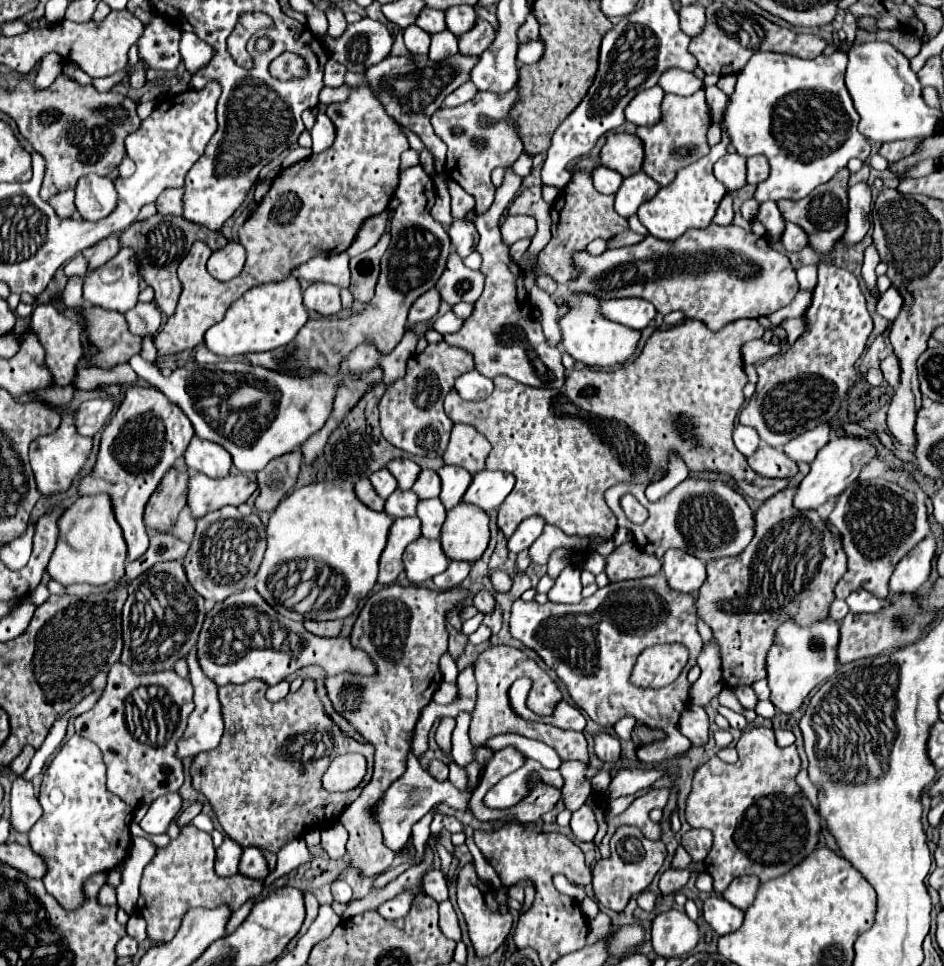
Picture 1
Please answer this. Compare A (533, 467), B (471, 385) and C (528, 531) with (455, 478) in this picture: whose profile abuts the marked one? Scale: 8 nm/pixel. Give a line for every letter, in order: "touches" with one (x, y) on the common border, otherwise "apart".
A: apart
B: apart
C: apart

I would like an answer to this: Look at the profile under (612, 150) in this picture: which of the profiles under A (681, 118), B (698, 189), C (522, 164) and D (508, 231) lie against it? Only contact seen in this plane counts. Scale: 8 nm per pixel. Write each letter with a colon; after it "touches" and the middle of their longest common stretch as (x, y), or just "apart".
A: touches (643, 148)
B: apart
C: apart
D: apart

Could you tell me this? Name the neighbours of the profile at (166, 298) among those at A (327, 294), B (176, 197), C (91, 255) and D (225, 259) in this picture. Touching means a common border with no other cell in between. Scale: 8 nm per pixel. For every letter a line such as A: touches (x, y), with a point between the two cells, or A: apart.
A: apart
B: touches (168, 213)
C: touches (118, 241)
D: touches (221, 249)

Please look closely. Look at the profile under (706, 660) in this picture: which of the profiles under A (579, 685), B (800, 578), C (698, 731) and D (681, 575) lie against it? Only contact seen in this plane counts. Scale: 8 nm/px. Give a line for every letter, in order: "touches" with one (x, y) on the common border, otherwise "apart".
A: touches (688, 693)
B: touches (720, 661)
C: touches (697, 705)
D: apart

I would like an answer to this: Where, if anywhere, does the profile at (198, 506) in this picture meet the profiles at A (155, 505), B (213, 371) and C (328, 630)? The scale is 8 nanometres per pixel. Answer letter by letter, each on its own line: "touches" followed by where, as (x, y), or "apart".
A: touches (187, 489)
B: touches (245, 473)
C: apart

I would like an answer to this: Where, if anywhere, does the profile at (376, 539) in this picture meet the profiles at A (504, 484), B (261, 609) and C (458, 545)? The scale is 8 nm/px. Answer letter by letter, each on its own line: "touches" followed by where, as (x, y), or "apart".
A: apart
B: touches (273, 607)
C: apart

